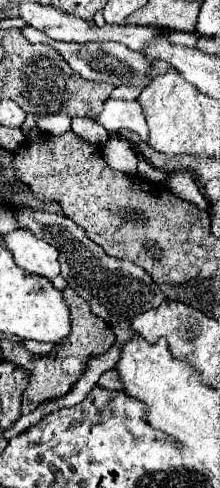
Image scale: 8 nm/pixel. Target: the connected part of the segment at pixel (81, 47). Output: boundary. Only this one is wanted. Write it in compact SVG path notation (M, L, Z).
M23 26L21 28L23 36L37 44L49 44L53 46L71 66L71 70L75 70L79 76L83 76L85 80L99 80L99 82L109 82L113 86L141 86L147 84L145 74L151 68L151 62L141 54L141 52L133 52L127 46L119 44L119 42L57 42L57 40L49 40L49 36L45 36L41 30L33 28L33 26Z

